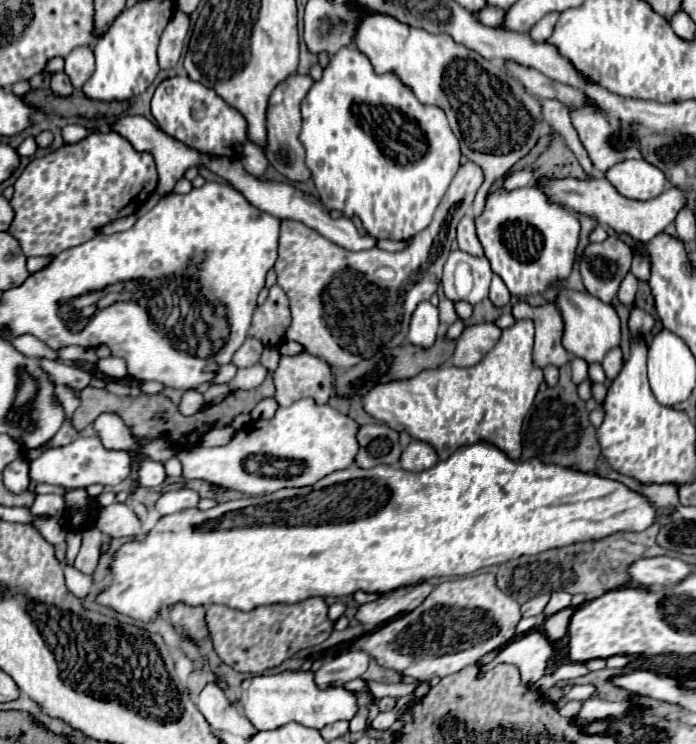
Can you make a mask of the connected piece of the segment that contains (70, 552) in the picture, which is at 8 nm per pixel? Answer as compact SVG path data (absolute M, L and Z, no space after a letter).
M69 531L69 543L67 543L67 563L73 563L77 553L79 553L79 545L81 545L81 533L79 531Z

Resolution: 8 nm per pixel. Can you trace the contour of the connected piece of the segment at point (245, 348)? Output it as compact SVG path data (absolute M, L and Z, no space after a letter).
M247 337L245 343L239 347L239 351L233 355L233 365L251 367L251 365L259 363L261 351L263 351L263 343L259 343L259 339L255 339L255 337Z

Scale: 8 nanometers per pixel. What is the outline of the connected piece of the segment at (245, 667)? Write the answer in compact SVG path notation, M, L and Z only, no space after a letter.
M309 597L299 603L261 605L251 611L237 611L223 605L211 605L205 613L209 637L221 661L239 673L261 675L267 669L291 659L297 651L321 645L333 631L333 621L327 617L327 603L323 597Z

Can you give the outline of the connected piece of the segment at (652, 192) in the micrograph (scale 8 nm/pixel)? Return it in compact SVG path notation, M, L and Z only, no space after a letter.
M623 159L603 175L623 197L647 201L657 197L665 187L661 169L645 159Z

